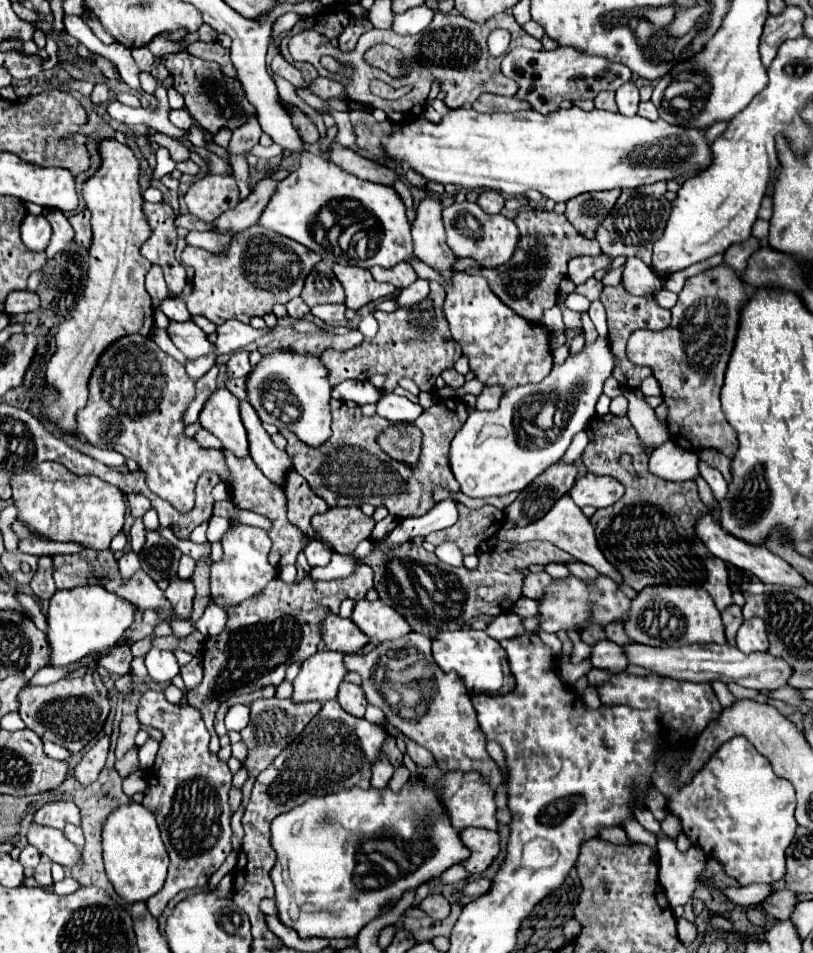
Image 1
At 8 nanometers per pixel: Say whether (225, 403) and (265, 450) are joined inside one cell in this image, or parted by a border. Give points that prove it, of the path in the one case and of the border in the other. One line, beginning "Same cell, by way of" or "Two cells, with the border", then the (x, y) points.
Two cells, with the border (240, 400), (239, 408), (244, 427), (247, 431), (249, 454)

